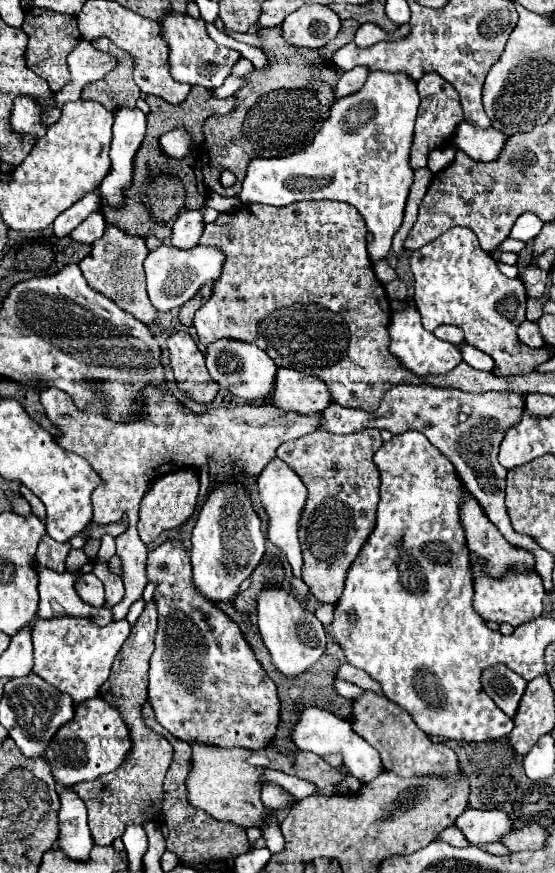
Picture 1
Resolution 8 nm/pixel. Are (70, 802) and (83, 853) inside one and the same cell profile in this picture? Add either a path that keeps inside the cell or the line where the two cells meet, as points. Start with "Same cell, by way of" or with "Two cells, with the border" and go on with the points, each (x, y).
Same cell, by way of (82, 818)

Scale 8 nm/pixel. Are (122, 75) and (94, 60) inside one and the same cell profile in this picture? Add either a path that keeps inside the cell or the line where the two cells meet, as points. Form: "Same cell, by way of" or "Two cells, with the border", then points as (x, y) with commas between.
Two cells, with the border (80, 99), (81, 92), (88, 83), (101, 80), (109, 72), (112, 72), (119, 63), (119, 59), (116, 56), (97, 50), (91, 43)

